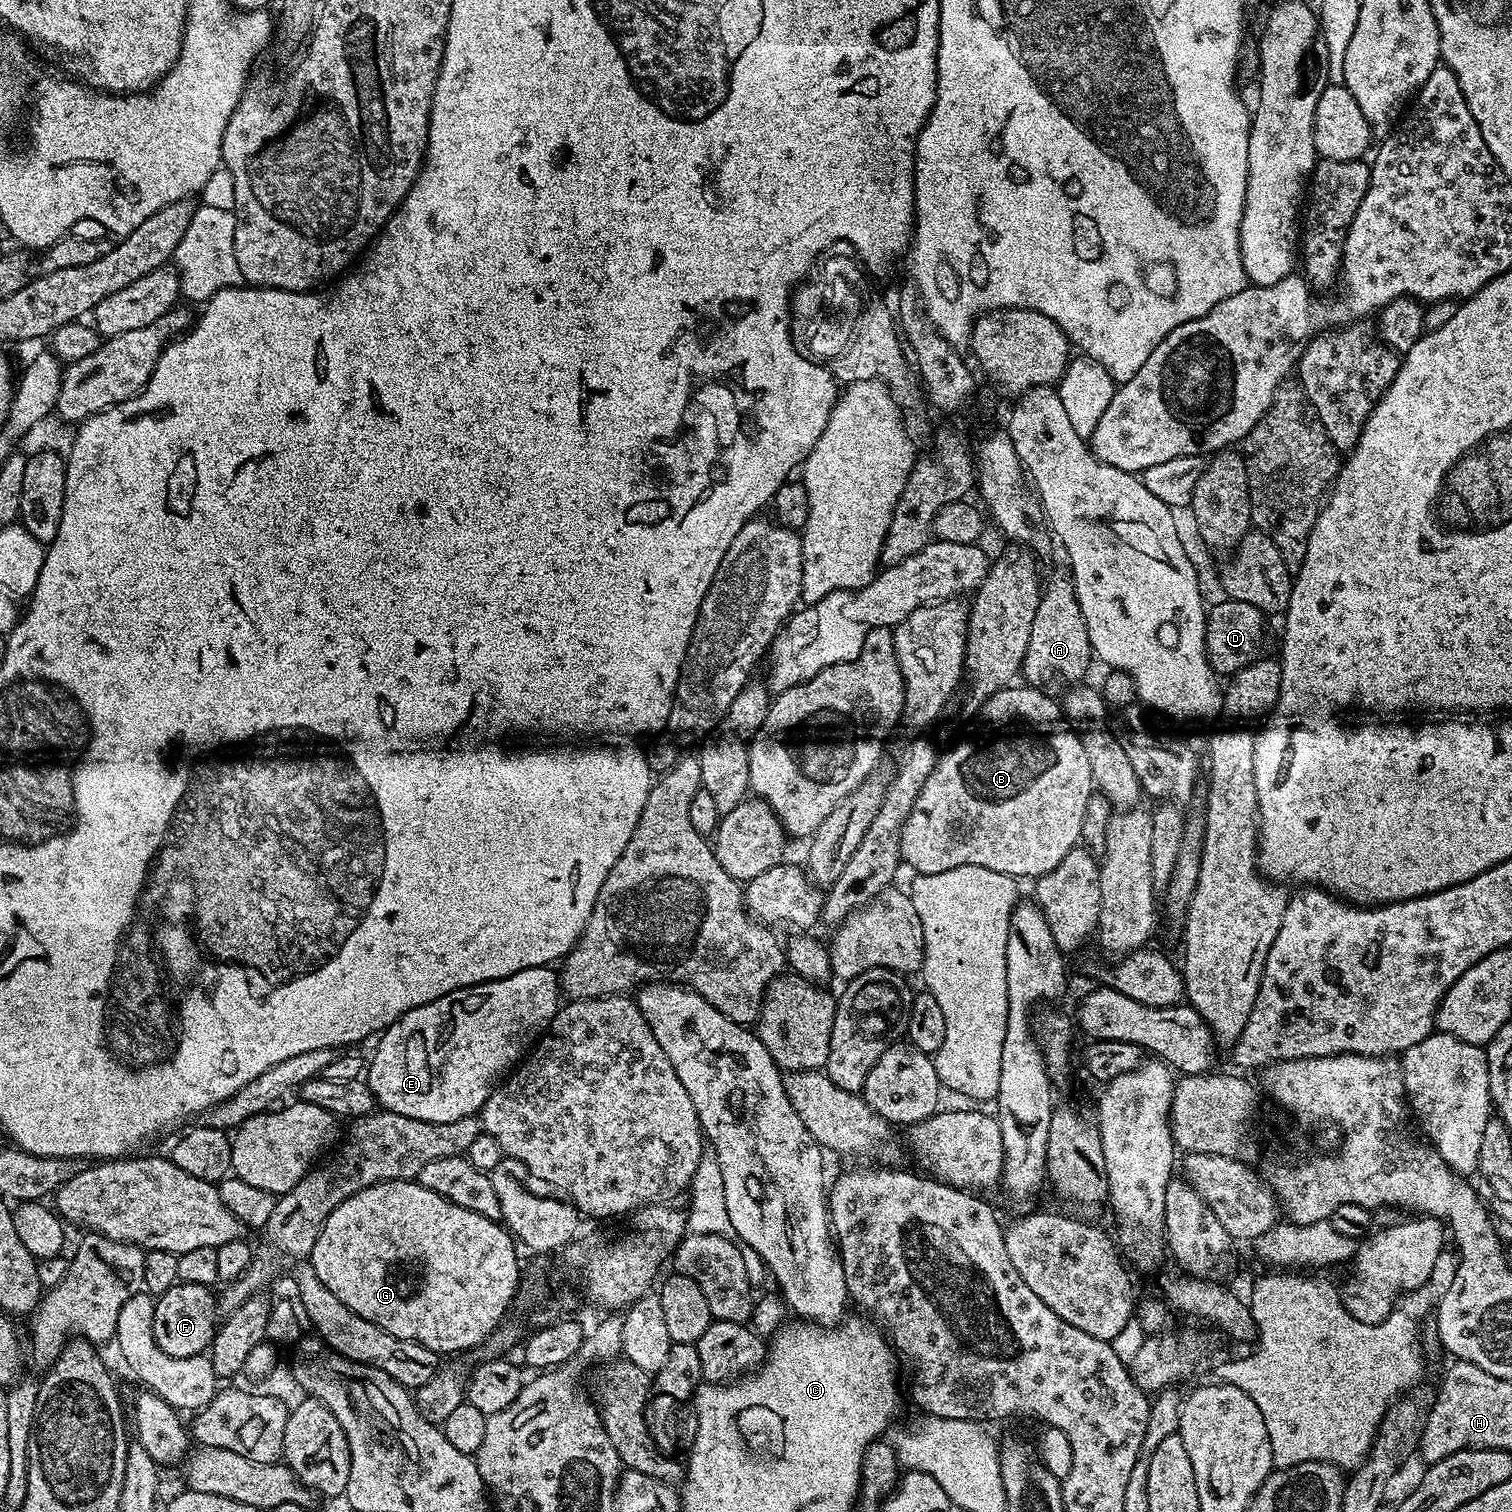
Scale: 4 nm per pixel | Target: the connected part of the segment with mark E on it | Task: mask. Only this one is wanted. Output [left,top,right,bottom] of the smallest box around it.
[366,966,562,1124]

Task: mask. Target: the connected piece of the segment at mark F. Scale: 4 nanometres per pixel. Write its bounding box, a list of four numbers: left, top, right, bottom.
[154,1282,218,1359]

